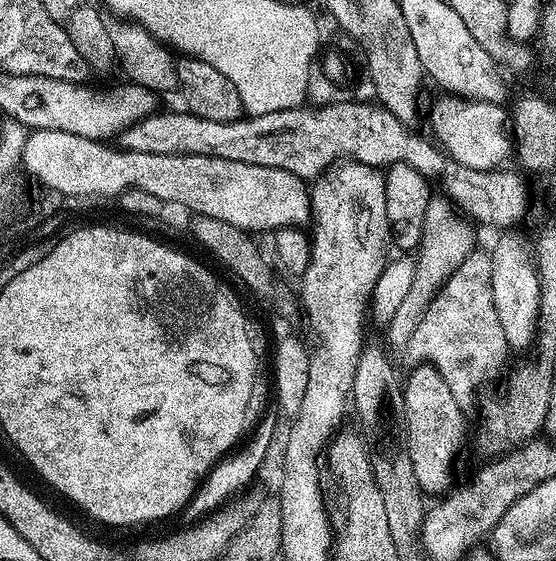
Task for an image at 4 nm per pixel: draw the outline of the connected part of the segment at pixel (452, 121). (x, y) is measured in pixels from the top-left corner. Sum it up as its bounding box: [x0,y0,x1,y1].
[431,94,510,172]

